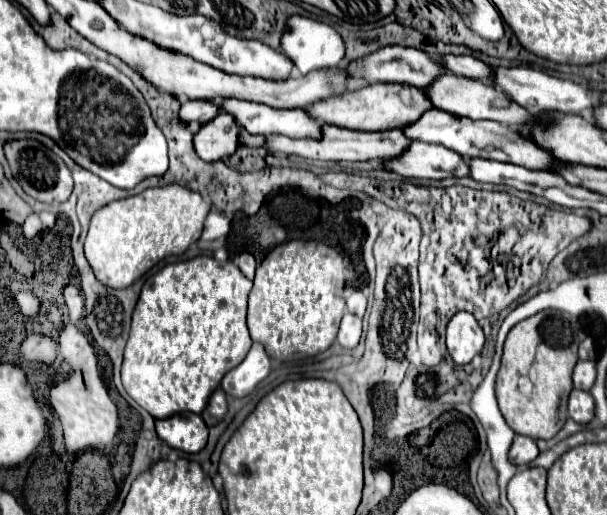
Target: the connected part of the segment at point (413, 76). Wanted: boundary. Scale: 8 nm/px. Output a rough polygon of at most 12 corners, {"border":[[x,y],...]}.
{"border":[[404,46],[350,62],[368,82],[420,90],[446,72],[438,58]]}

